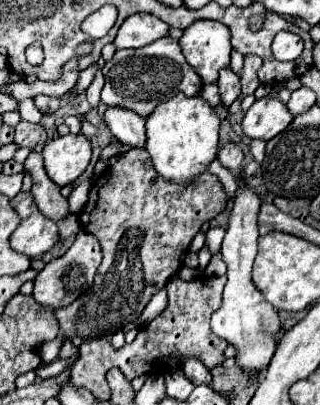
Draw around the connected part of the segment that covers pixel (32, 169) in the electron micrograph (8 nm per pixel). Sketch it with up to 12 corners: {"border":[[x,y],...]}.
{"border":[[33,151],[25,171],[33,175],[33,197],[39,211],[63,221],[71,211],[61,187]]}

